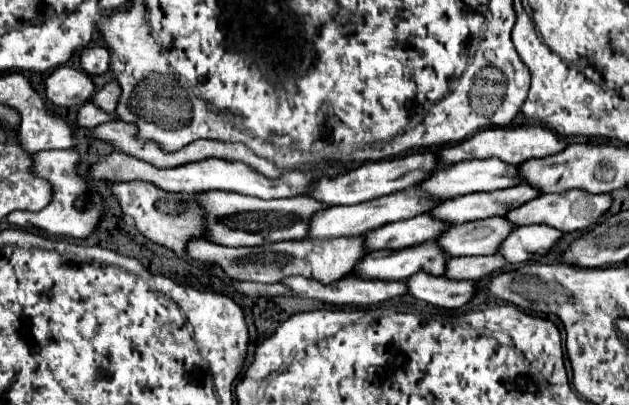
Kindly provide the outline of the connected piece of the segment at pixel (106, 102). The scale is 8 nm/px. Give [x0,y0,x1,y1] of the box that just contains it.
[92,82,120,114]

